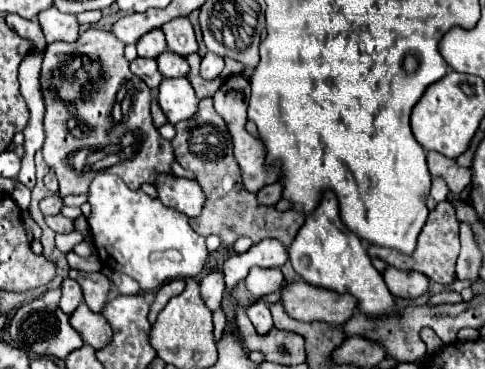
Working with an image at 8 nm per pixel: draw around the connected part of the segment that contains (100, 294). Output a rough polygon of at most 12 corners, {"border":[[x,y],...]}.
{"border":[[70,270],[84,302],[100,312],[112,282],[102,272]]}

